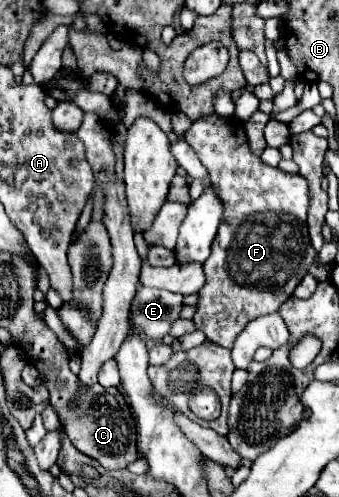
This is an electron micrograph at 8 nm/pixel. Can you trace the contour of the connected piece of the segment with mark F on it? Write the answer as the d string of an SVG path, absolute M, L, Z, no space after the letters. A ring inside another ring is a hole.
M218 114L202 116L184 134L184 140L190 144L190 148L198 154L202 164L208 168L212 184L218 196L224 200L224 220L212 244L212 254L204 262L206 284L198 292L200 298L194 322L210 342L232 348L238 332L250 320L276 312L280 304L288 296L292 296L294 288L304 278L308 266L316 258L316 250L310 244L308 226L306 226L306 212L310 206L308 180L304 180L304 176L300 174L280 172L280 168L262 164L260 158L250 152L242 122L236 116L230 118L222 118Z

